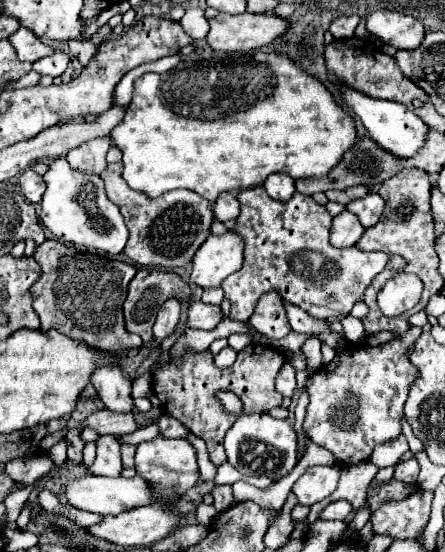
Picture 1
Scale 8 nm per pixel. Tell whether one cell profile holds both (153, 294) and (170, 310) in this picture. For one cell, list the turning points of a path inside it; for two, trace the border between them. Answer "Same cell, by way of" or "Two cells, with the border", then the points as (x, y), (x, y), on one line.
Two cells, with the border (153, 338), (153, 327), (161, 303), (164, 303), (166, 300), (169, 300), (169, 297), (177, 297), (177, 299), (181, 301)

